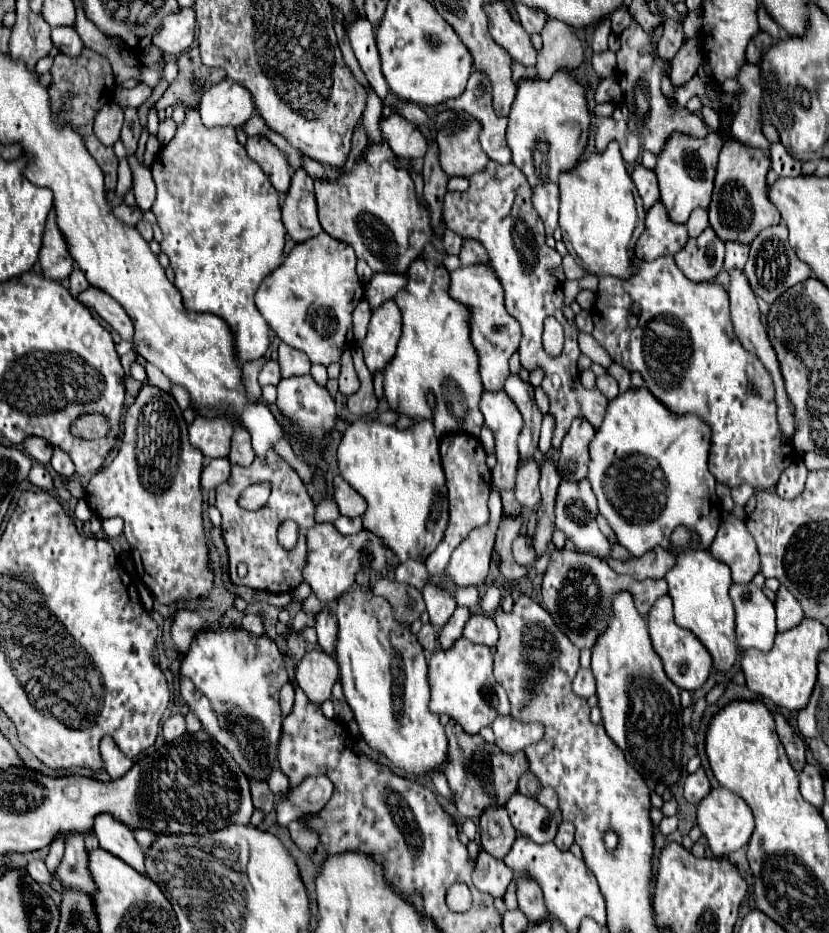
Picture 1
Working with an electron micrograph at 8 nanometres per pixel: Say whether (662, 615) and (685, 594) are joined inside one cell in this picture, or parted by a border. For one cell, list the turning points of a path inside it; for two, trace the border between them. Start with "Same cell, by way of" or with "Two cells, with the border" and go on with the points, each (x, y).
Two cells, with the border (668, 594), (673, 601), (675, 622), (680, 627), (694, 633), (696, 638), (706, 646), (713, 659), (713, 667)

